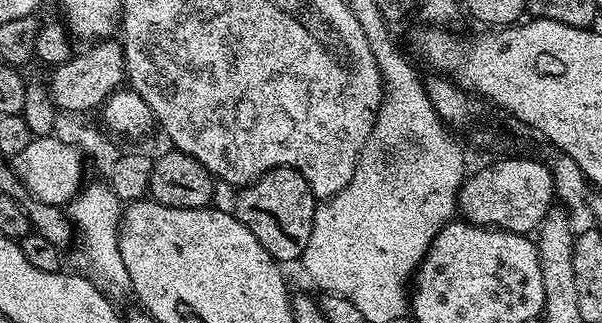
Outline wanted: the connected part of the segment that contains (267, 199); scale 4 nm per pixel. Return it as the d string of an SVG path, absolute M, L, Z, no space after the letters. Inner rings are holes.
M277 167L270 169L265 175L261 175L251 184L242 186L235 197L233 212L237 220L245 223L253 235L257 235L257 243L275 261L298 262L302 258L309 237L313 232L314 213L317 206L317 198L305 183L305 175L301 175L296 169L289 167Z

